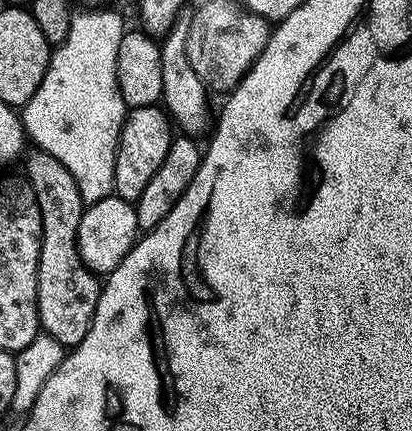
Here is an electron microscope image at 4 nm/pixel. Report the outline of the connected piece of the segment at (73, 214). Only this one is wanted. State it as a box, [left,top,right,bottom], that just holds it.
[27,148,102,348]

